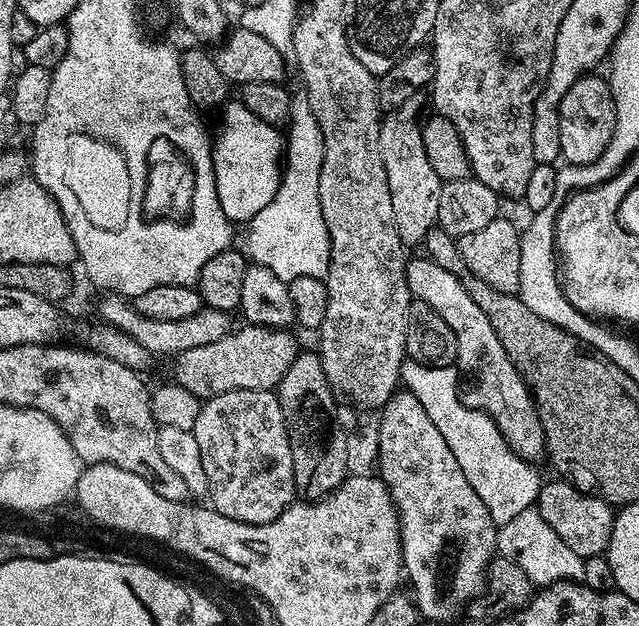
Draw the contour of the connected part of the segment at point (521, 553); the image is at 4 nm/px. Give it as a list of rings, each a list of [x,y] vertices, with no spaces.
[[[536,507],[515,515],[510,523],[500,526],[497,531],[497,550],[500,556],[511,559],[526,572],[534,586],[544,587],[560,581],[584,582],[587,577],[586,560],[577,555],[563,539],[559,538],[542,513]]]

